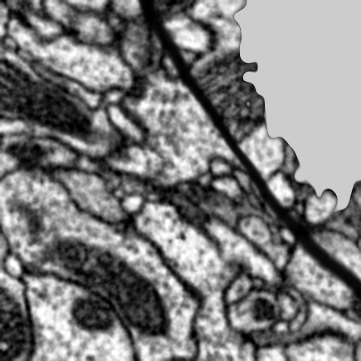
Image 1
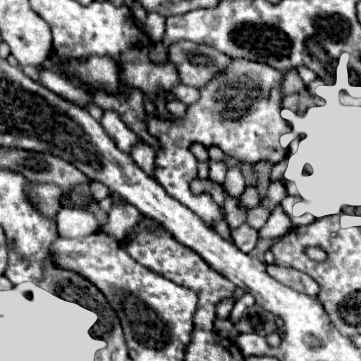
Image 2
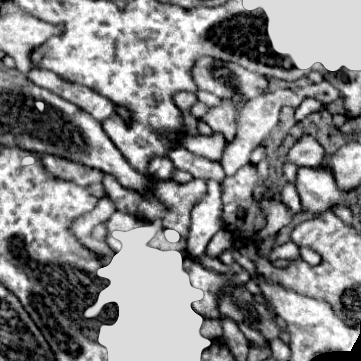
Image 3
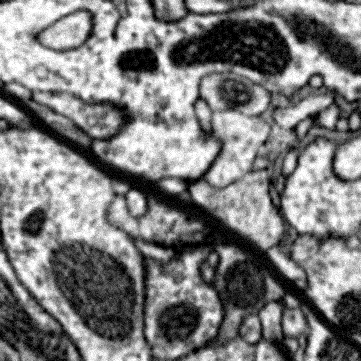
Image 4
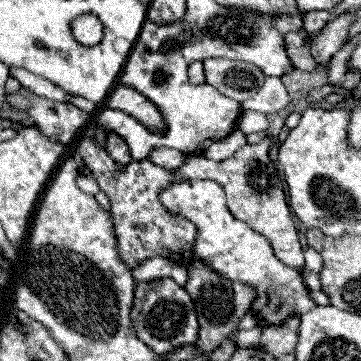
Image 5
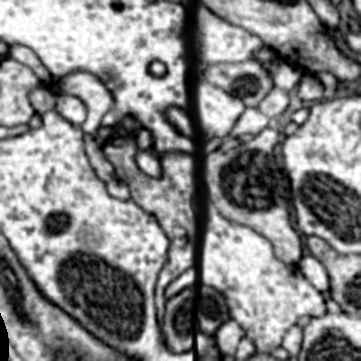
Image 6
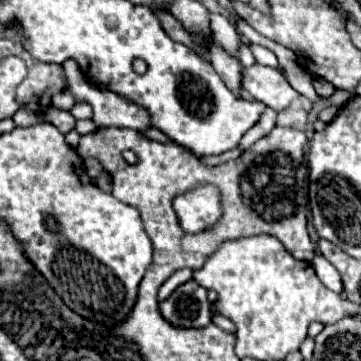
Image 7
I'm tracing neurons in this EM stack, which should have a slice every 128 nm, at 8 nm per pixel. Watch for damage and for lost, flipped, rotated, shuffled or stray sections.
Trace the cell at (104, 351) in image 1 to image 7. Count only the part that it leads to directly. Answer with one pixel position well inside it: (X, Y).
(93, 249)

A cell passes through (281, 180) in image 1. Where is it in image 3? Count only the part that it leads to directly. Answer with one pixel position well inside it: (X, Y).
(319, 193)

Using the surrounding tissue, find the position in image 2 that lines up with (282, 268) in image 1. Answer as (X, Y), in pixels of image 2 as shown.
(268, 279)

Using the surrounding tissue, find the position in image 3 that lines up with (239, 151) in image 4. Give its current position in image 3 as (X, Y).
(247, 138)

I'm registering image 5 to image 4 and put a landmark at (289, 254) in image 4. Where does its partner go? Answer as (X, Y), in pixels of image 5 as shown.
(294, 235)

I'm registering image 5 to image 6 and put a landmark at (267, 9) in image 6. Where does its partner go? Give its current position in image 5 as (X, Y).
(267, 3)

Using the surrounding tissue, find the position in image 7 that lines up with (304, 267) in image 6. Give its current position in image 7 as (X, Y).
(313, 268)

